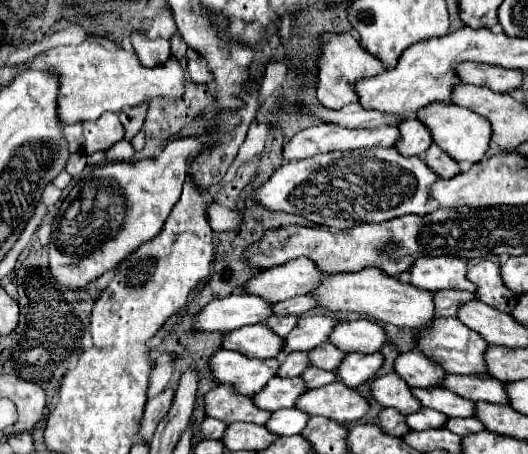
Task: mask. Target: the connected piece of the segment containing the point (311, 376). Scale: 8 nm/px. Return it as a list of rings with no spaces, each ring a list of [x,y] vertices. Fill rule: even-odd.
[[[309,366],[309,368],[303,372],[303,378],[305,378],[305,382],[307,382],[307,388],[321,388],[321,386],[325,386],[325,384],[335,382],[335,380],[337,380],[337,372],[327,372],[327,370]]]

